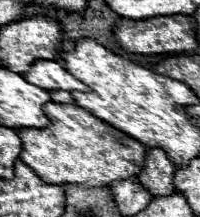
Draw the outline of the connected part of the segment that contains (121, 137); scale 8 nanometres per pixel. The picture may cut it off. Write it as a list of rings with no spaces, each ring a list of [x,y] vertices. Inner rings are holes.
[[[47,103],[51,123],[43,129],[19,129],[23,155],[19,159],[49,185],[105,187],[113,181],[133,179],[143,169],[145,147],[125,133],[113,129],[77,105]]]

